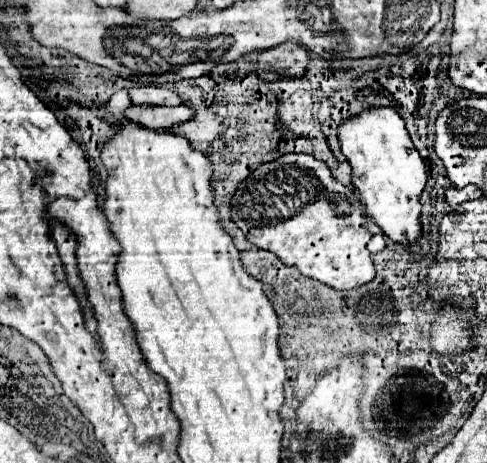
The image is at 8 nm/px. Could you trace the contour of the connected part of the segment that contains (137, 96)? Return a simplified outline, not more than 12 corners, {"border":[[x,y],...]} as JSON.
{"border":[[157,86],[131,88],[131,104],[179,106],[177,92]]}

